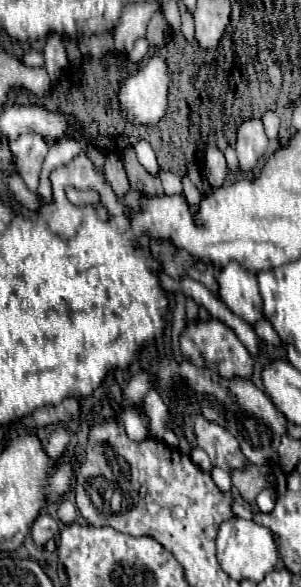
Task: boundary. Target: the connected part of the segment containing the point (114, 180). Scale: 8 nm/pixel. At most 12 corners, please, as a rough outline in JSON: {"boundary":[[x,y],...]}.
{"boundary":[[107,154],[103,172],[119,196],[129,180],[117,154]]}

